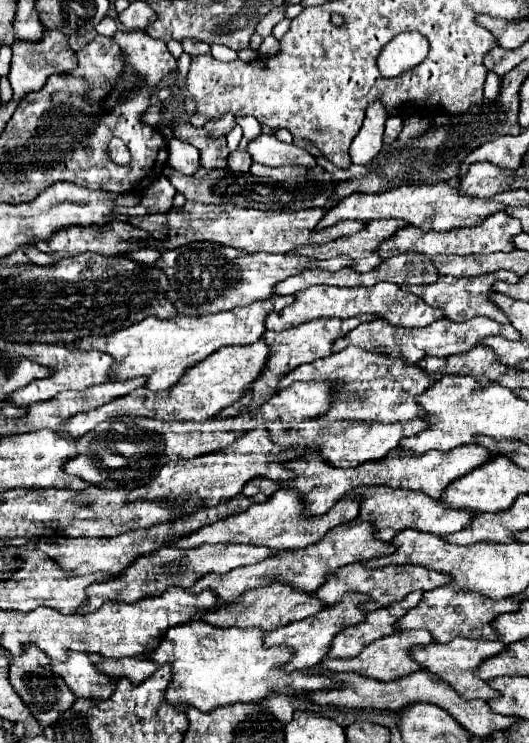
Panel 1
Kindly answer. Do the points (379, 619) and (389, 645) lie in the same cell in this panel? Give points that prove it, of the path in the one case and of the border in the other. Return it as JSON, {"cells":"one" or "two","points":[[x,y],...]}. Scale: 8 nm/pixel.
{"cells":"two","points":[[327,657],[353,658],[360,654],[368,644],[384,638],[384,636],[390,636],[390,634],[397,632],[397,629]]}

